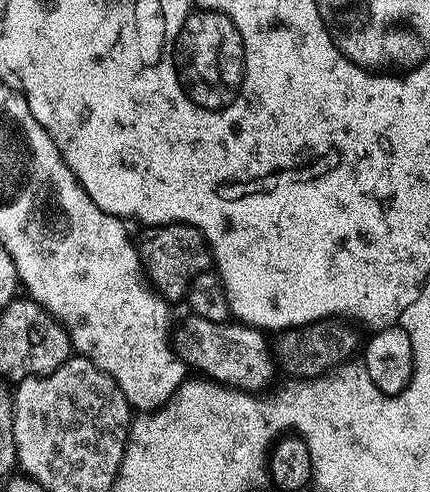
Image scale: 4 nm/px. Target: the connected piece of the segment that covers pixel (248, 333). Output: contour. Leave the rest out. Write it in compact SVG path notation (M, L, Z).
M193 314L187 315L187 320L183 322L182 325L175 327L172 332L172 347L178 357L179 360L185 362L187 365L192 366L195 364L196 367L200 368L202 371L201 373L209 374L211 379L217 380L219 382L242 382L238 380L266 380L270 376L270 371L275 371L276 365L272 359L272 352L271 349L268 347L268 340L265 340L263 333L259 331L257 328L251 328L250 325L244 324L241 322L221 322L219 324L213 324L208 320L208 318L202 318L200 316L196 316Z

